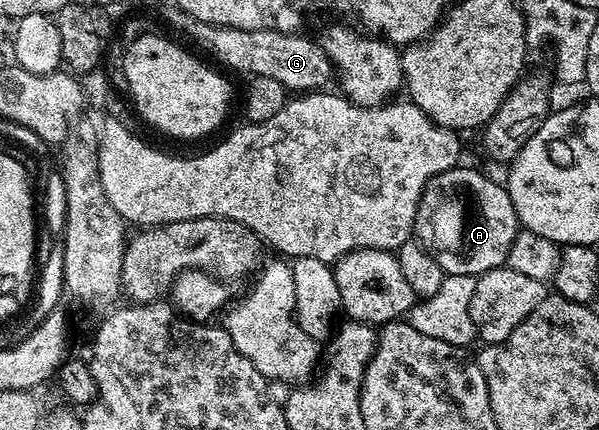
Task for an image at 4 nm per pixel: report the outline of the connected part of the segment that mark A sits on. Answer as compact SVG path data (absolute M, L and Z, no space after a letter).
M463 167L445 170L427 183L417 206L413 232L423 247L438 256L444 273L478 278L489 270L506 265L509 246L513 246L513 238L521 231L521 225L506 187L500 181L498 184L495 180L486 180L475 168Z

